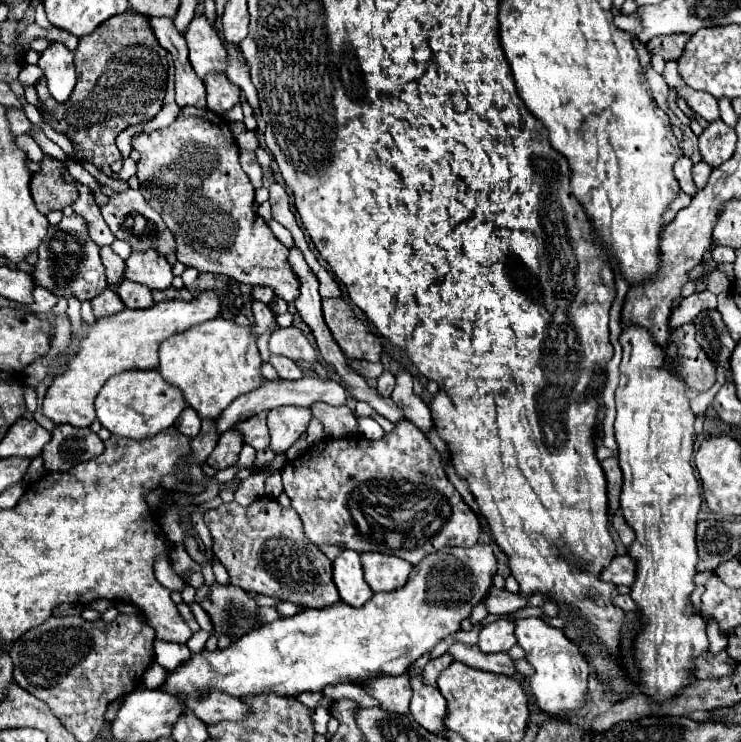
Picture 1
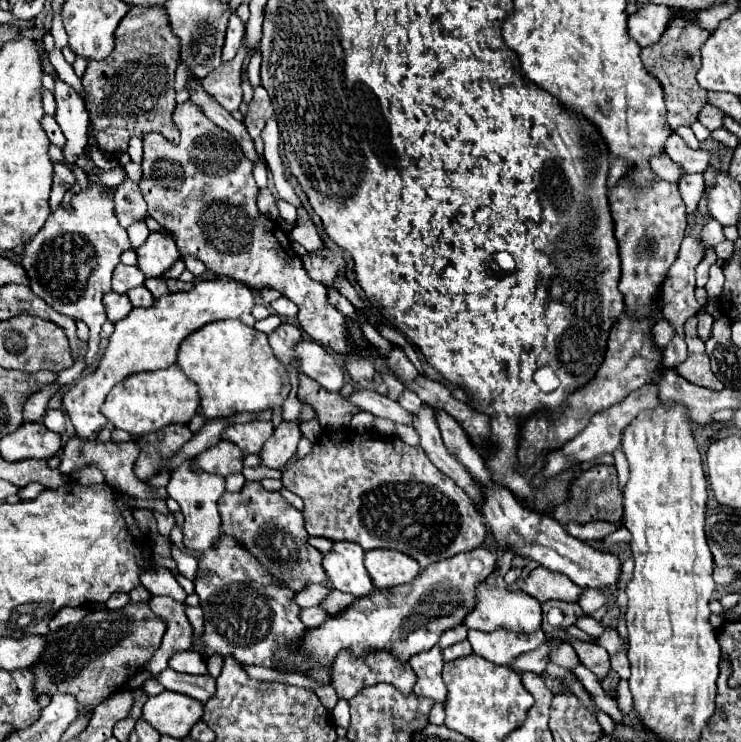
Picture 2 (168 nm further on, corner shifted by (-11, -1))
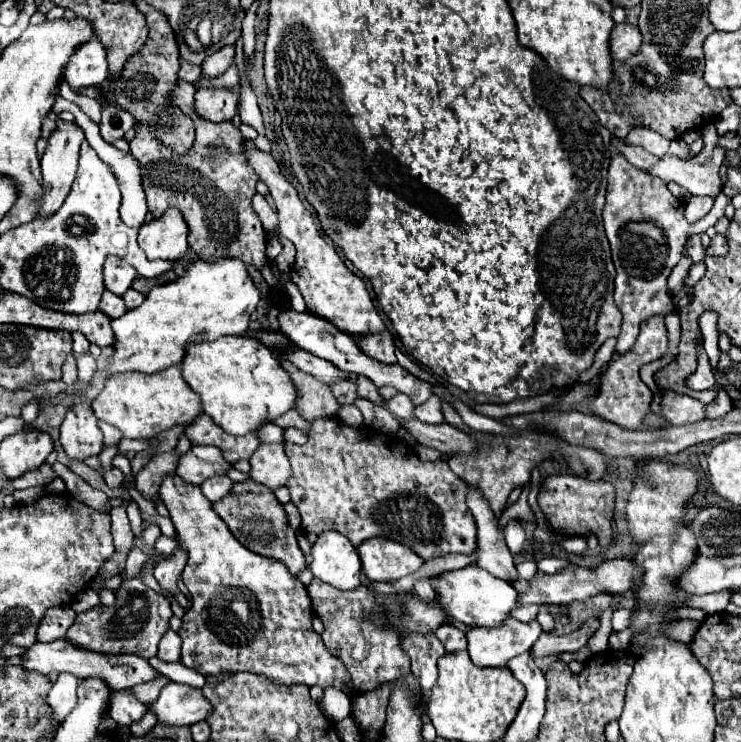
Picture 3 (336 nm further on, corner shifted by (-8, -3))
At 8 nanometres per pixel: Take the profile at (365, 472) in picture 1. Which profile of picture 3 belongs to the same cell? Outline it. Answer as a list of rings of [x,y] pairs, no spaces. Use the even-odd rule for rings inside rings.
[[[341,419],[313,421],[309,441],[305,445],[285,443],[285,453],[293,467],[287,489],[291,493],[291,501],[301,513],[301,529],[305,533],[323,535],[327,531],[337,531],[355,547],[367,539],[385,537],[407,545],[423,561],[447,553],[471,555],[475,551],[477,529],[473,525],[473,515],[465,505],[465,483],[445,461],[421,461],[403,441],[379,435],[367,427],[351,429]]]

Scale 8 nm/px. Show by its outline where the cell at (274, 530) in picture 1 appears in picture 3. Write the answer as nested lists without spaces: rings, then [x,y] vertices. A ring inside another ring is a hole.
[[[247,479],[243,483],[235,483],[231,493],[217,501],[213,505],[215,513],[227,523],[235,539],[245,545],[249,551],[281,561],[287,565],[291,575],[299,575],[303,569],[307,569],[307,561],[303,551],[297,545],[297,531],[289,525],[283,505],[277,501],[273,491],[269,491],[265,485],[255,483],[253,479]]]

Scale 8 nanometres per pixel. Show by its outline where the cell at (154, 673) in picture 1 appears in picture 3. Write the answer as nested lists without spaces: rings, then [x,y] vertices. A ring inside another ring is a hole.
[[[161,677],[161,681],[153,681],[153,683],[141,683],[131,687],[131,693],[137,697],[137,701],[141,701],[143,705],[153,703],[159,697],[159,691],[163,689],[163,685],[167,683],[167,677]]]

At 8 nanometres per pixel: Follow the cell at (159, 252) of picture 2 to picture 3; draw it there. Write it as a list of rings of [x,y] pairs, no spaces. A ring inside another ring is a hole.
[[[167,209],[161,219],[153,219],[139,229],[139,247],[149,261],[179,261],[187,255],[187,223],[177,209]]]

